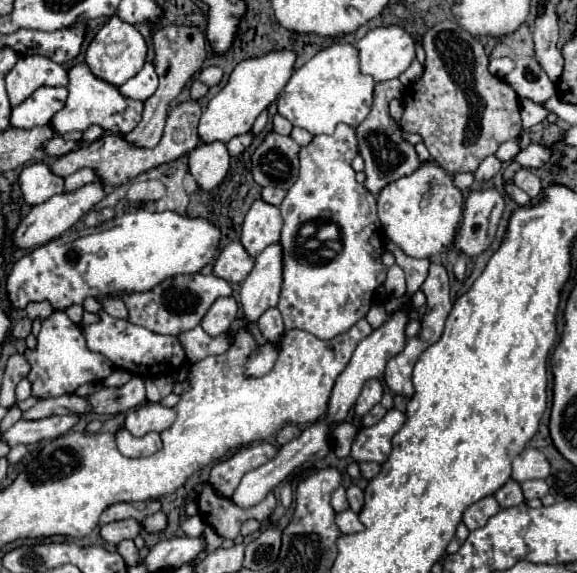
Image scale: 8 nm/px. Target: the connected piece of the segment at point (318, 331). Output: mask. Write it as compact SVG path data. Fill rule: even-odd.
M337 125L333 135L317 135L299 151L301 175L287 191L281 203L283 229L279 245L283 247L283 289L277 309L283 315L285 329L303 329L319 339L333 339L347 333L359 319L367 315L377 301L377 287L385 283L387 267L381 261L383 237L377 217L377 197L355 181L351 161L357 155L355 129ZM313 221L317 227L335 223L343 235L341 251L327 265L303 261L303 247L295 241L299 227Z

